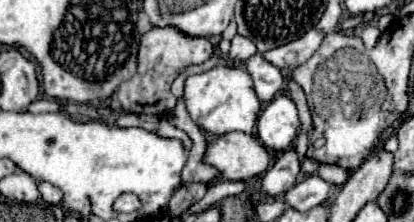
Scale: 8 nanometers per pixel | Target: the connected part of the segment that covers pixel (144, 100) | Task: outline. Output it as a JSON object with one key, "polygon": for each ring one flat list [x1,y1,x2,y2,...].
{"polygon":[[150,26,140,40,136,74,128,82,122,82,118,88,116,98,120,106,128,112,138,112,138,114,156,114,156,116,168,114,176,106,176,98,170,92,170,84,174,82,178,72,184,70,186,66,208,60,212,52,214,50,208,38,192,38,190,34,176,30,176,26,164,26,164,28]]}

